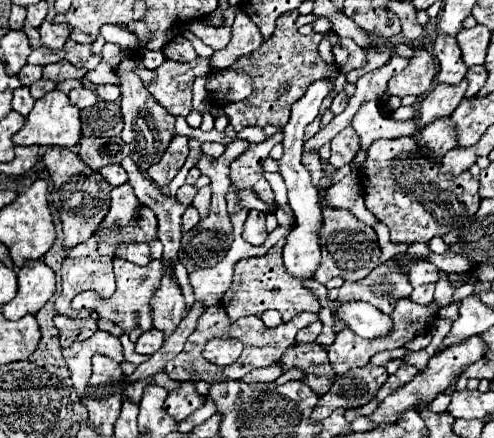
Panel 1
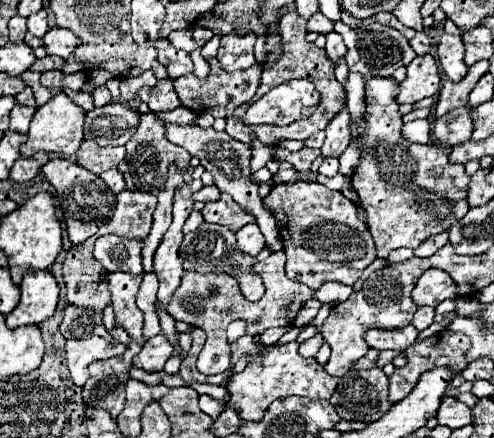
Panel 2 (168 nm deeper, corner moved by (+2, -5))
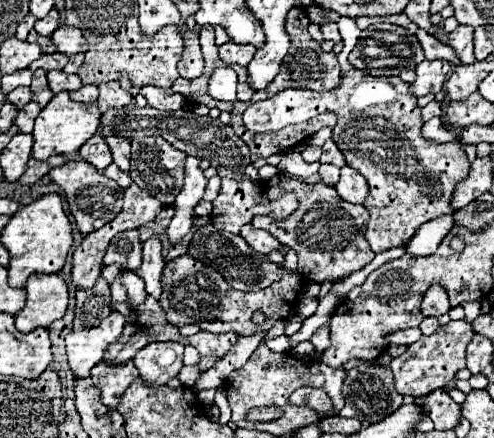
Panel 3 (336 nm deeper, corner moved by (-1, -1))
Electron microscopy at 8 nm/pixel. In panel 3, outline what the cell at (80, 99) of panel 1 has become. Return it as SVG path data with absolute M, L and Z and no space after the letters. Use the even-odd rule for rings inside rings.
M85 85L85 87L77 89L77 91L71 91L69 95L71 95L71 99L73 99L73 101L81 101L81 103L95 103L95 101L97 101L97 95L99 95L99 91L97 91L97 87L95 87L95 85Z

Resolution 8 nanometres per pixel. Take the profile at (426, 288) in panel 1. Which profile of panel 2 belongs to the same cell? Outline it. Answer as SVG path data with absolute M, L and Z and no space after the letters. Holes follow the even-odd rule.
M418 307L412 325L414 325L418 331L424 331L424 329L428 329L432 323L434 323L434 309L430 309L430 307Z

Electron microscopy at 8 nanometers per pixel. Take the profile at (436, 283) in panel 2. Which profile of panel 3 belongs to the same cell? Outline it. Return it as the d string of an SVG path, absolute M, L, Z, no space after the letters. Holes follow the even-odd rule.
M431 285L429 291L425 291L425 297L423 297L423 303L421 303L421 311L425 317L429 315L443 315L449 311L449 297L445 293L445 289L441 289L441 285Z

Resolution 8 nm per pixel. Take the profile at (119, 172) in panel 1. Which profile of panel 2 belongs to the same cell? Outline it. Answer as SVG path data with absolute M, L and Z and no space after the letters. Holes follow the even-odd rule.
M112 167L112 169L108 169L108 171L102 171L100 177L102 177L102 181L104 181L114 193L120 193L120 191L126 189L124 177L122 177L122 173L120 173L116 167Z

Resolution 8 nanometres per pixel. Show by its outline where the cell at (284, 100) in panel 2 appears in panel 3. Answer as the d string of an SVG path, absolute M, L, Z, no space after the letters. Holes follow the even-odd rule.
M353 69L349 75L341 77L339 87L331 91L311 91L311 89L283 89L265 101L257 101L247 107L243 113L243 123L249 131L279 131L291 123L307 121L307 115L317 115L323 111L337 113L337 125L333 127L333 139L337 147L343 151L347 165L357 169L369 183L369 195L365 199L365 207L371 215L365 237L373 249L373 253L387 251L391 247L407 245L417 229L437 217L453 215L455 209L451 205L453 189L457 183L465 181L469 175L469 161L459 141L451 143L433 143L421 137L421 109L417 107L415 97L409 93L409 83L401 81L397 75L393 77L373 77Z

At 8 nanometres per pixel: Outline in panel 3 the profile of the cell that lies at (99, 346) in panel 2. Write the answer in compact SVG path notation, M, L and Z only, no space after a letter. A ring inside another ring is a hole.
M113 311L101 325L83 329L79 333L69 333L65 337L69 365L75 377L89 377L89 371L95 363L99 363L105 355L105 349L121 337L125 327L125 317Z

